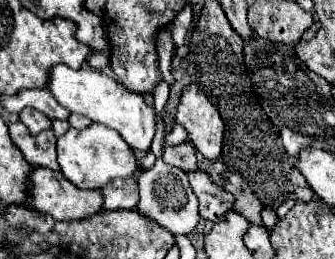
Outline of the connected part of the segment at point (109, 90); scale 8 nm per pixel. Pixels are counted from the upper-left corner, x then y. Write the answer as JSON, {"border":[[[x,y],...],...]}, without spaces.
{"border":[[[56,64],[48,72],[46,88],[66,110],[82,114],[96,124],[104,124],[124,136],[124,140],[134,150],[150,150],[156,132],[154,108],[148,108],[140,94],[124,88],[116,78],[102,74],[100,70],[72,70],[68,66]]]}

